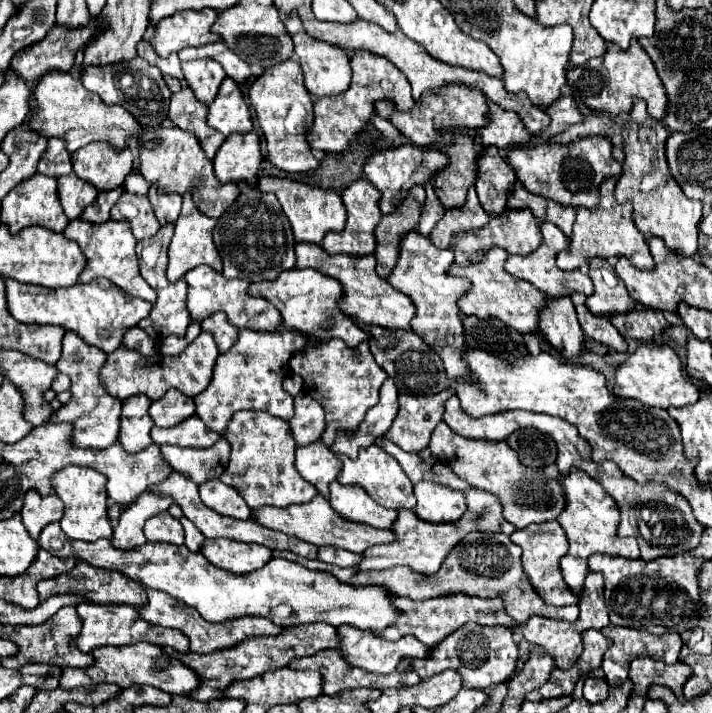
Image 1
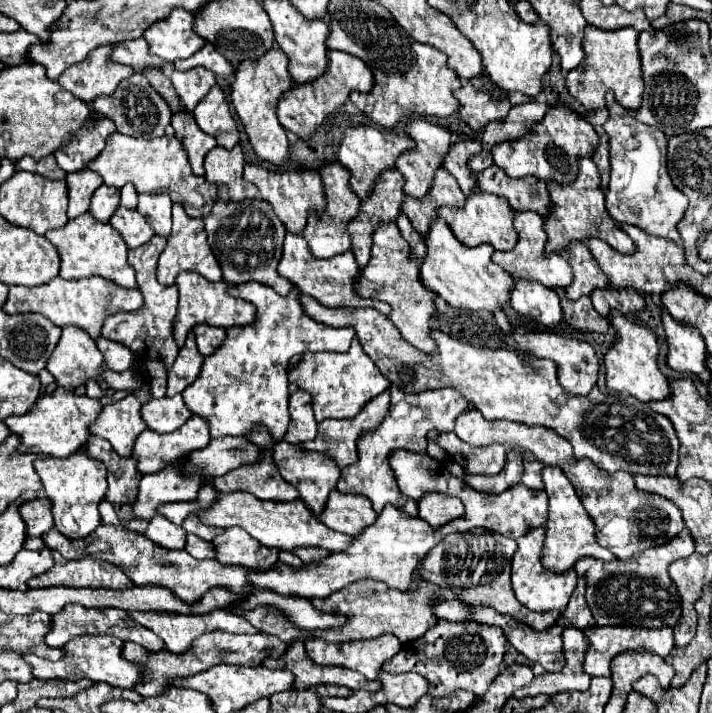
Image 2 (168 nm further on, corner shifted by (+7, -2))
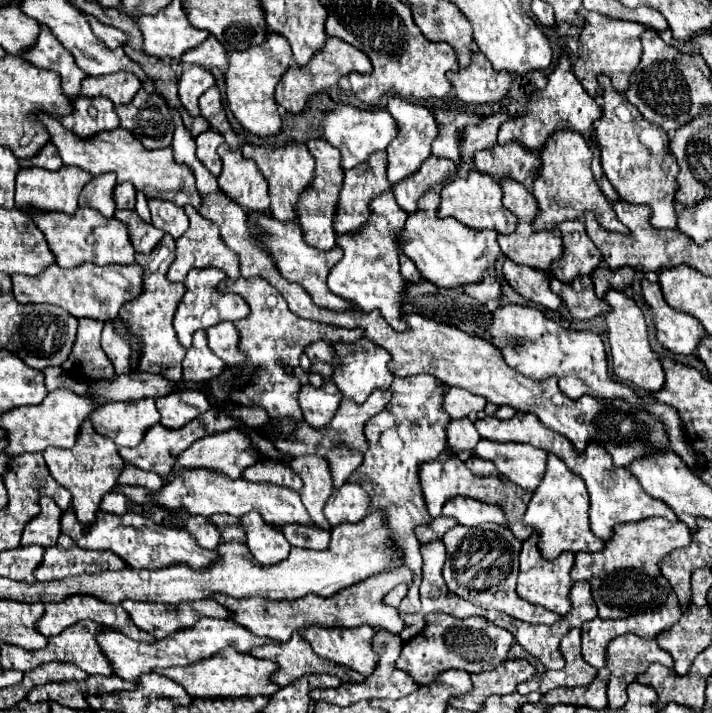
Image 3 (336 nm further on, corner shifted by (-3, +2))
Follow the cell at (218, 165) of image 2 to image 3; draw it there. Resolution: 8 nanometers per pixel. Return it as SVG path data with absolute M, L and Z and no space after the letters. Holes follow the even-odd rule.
M222 144L218 152L224 162L222 174L218 176L220 190L244 210L266 212L270 206L268 184L254 160L246 160L240 150L230 150L228 144Z

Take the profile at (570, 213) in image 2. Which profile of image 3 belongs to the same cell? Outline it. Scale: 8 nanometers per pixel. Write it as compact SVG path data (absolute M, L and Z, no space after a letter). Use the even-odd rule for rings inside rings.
M562 130L562 132L554 132L546 140L544 148L540 150L542 164L538 168L538 176L532 184L532 194L538 202L538 214L532 222L532 226L536 230L556 230L556 226L560 222L580 218L582 210L594 210L602 228L622 232L622 234L628 232L628 228L624 228L624 224L618 222L618 218L612 210L612 204L606 200L606 196L598 188L598 184L594 182L594 176L590 170L590 160L592 160L590 144L580 132Z

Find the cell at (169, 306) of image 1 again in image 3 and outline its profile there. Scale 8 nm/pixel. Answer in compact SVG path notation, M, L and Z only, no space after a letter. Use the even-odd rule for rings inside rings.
M164 234L162 242L150 252L148 256L136 254L136 262L144 268L144 284L142 284L142 294L124 304L120 310L120 318L128 326L132 334L136 334L142 340L142 360L138 370L140 372L150 372L150 374L162 374L164 378L170 380L182 380L182 358L186 350L182 344L176 340L174 328L172 328L172 318L178 308L178 302L182 300L186 288L184 284L174 284L166 278L166 272L170 264L174 262L174 240L172 236Z

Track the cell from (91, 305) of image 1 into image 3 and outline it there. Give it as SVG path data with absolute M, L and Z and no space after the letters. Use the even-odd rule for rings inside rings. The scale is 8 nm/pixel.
M84 262L68 270L52 264L44 268L38 276L12 276L12 292L20 304L48 302L62 306L76 318L94 318L102 322L112 322L118 316L122 304L136 298L142 292L142 272L138 264L98 266L92 262Z

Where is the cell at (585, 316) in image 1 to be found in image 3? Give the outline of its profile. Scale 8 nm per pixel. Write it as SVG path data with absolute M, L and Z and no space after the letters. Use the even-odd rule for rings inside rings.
M576 276L568 284L552 278L550 288L552 288L552 292L556 292L562 298L562 302L566 304L570 314L578 320L588 320L588 318L608 310L608 304L604 304L604 300L600 300L594 294L590 276Z

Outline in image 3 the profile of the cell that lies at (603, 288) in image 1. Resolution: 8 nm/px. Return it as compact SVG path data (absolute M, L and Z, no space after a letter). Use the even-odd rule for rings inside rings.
M566 220L558 226L564 250L560 260L552 262L552 274L558 280L574 280L578 274L590 274L596 264L602 262L598 248L586 234L586 228L580 220Z

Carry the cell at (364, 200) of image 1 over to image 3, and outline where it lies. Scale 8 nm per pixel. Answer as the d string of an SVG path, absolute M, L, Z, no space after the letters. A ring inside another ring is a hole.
M324 138L308 140L306 146L316 162L316 168L312 184L300 194L296 202L296 214L302 226L304 242L308 242L318 250L330 250L336 244L336 232L332 228L332 212L336 212L336 196L340 194L340 180L344 178L342 176L344 170L340 168L340 152L336 152L336 148L332 148L332 144L328 144Z

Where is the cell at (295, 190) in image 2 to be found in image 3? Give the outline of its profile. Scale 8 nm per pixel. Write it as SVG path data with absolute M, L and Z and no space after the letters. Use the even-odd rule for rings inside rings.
M288 142L284 146L256 146L256 144L244 144L242 146L244 158L250 158L256 162L260 172L264 174L268 186L270 186L270 212L276 220L294 220L294 204L300 196L300 192L312 182L312 168L314 160L306 148L306 144L300 142Z

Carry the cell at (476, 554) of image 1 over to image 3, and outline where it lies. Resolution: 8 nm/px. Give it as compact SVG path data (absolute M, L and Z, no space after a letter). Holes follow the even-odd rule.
M484 524L480 528L464 528L454 526L442 538L448 548L448 560L444 564L444 580L450 592L462 594L476 606L494 608L506 612L512 618L518 618L528 624L554 624L560 616L542 606L528 604L516 594L516 576L518 576L518 554L522 542L508 528L500 528L496 524Z

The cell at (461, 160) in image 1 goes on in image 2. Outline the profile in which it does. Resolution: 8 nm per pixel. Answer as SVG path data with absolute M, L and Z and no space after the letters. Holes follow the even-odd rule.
M410 120L406 132L418 148L398 158L398 172L406 176L406 194L424 198L434 182L434 172L442 168L444 156L450 152L452 132L426 120Z

